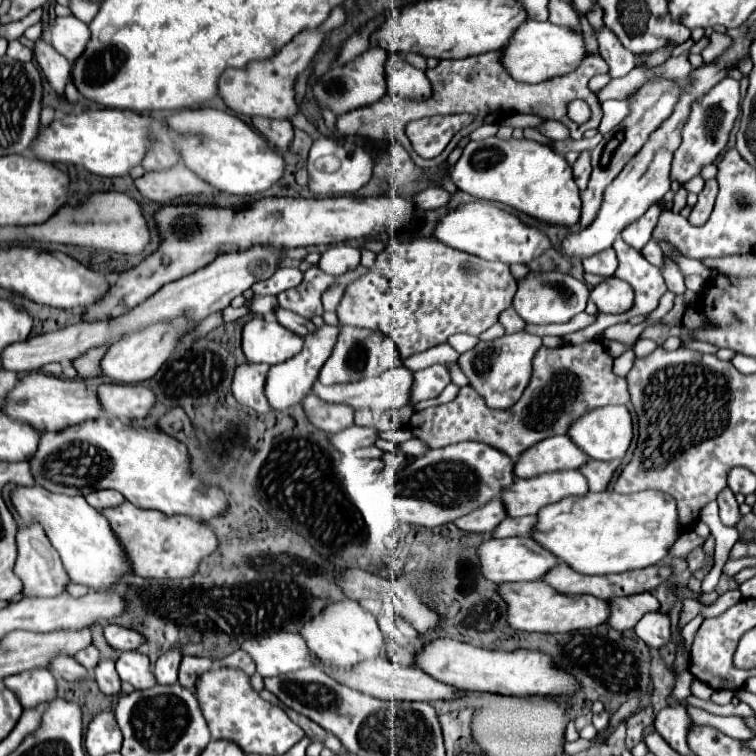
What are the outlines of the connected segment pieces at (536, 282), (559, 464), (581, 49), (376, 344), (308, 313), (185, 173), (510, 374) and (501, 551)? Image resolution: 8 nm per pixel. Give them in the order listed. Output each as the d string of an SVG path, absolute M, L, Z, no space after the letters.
M529 271L523 281L519 281L519 289L513 297L515 311L527 323L567 323L577 313L585 311L589 297L589 289L583 281L577 281L571 275L563 275L557 271Z
M567 435L549 437L525 451L523 457L515 463L515 475L521 479L531 479L543 473L581 469L589 457L583 453Z
M529 19L525 25L513 35L509 49L503 49L503 65L509 69L509 75L517 81L525 83L541 83L559 75L567 75L575 71L581 61L589 55L585 33L579 29L555 25L551 21L535 21Z
M339 325L339 339L337 339L329 359L325 361L321 373L319 373L319 381L323 385L359 381L359 379L365 379L365 377L381 375L381 373L385 373L393 367L399 367L399 365L403 365L403 361L397 353L397 345L391 337L385 337L381 333L375 333L375 331L363 329L363 327Z
M311 267L311 269L305 271L303 281L301 281L299 287L287 289L287 291L283 291L283 293L277 295L279 305L285 307L285 309L295 311L297 315L303 315L303 317L311 319L311 317L323 313L321 295L323 295L323 291L325 291L329 285L333 285L335 281L349 285L349 283L355 281L361 273L363 273L363 269L359 267L359 269L347 271L347 273L339 275L339 277L333 277L333 275L323 273L319 267Z
M177 165L177 169L165 169L161 173L145 173L145 177L137 179L135 185L143 197L159 205L169 205L173 199L183 195L217 197L219 193L185 165Z
M531 333L503 335L495 341L479 341L473 349L459 355L459 367L467 375L469 385L485 399L491 409L507 409L517 403L531 377L531 359L541 347L541 337Z
M509 537L509 539L491 539L485 541L479 549L481 573L493 583L509 583L509 581L537 581L543 579L551 569L563 563L559 557L549 553L549 549L541 547L531 537Z

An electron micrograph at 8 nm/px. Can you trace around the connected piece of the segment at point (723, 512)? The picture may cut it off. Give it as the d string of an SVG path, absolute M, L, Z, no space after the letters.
M725 487L725 489L719 493L717 503L719 503L719 515L721 515L723 525L733 527L733 525L741 519L741 513L739 513L739 503L735 501L733 491L731 491L729 487Z

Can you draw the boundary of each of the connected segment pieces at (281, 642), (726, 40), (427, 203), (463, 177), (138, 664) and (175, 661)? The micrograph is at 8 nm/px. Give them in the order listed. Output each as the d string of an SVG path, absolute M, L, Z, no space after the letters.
M277 633L253 641L245 641L243 649L255 659L257 671L263 677L293 673L315 667L311 651L299 633Z
M711 33L711 55L719 57L725 53L725 49L729 47L729 43L733 43L733 39L725 33Z
M429 187L423 193L419 193L413 201L415 205L419 205L419 209L437 209L437 207L445 207L451 201L451 193L445 191L443 187Z
M489 137L483 141L469 141L455 163L451 171L451 181L465 193L477 197L477 199L487 199L487 201L499 201L505 205L511 205L517 211L523 211L527 215L533 215L545 223L557 223L557 225L567 225L573 227L579 223L581 215L581 197L579 189L573 179L573 169L565 161L563 155L557 155L551 151L547 145L531 139L499 139L499 137Z
M139 651L119 653L117 673L119 673L121 681L131 683L135 689L149 689L151 685L155 685L149 657Z
M177 649L159 657L159 661L155 663L155 679L157 679L159 685L173 685L173 683L177 683L179 661L181 661L181 653Z

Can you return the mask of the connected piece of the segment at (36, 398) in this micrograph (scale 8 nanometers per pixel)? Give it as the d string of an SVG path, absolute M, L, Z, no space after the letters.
M29 373L9 393L9 407L5 413L9 417L17 417L19 421L29 421L29 425L37 425L37 429L43 431L63 431L71 425L99 419L103 415L103 405L95 389L87 387L83 379L63 379L43 373Z

